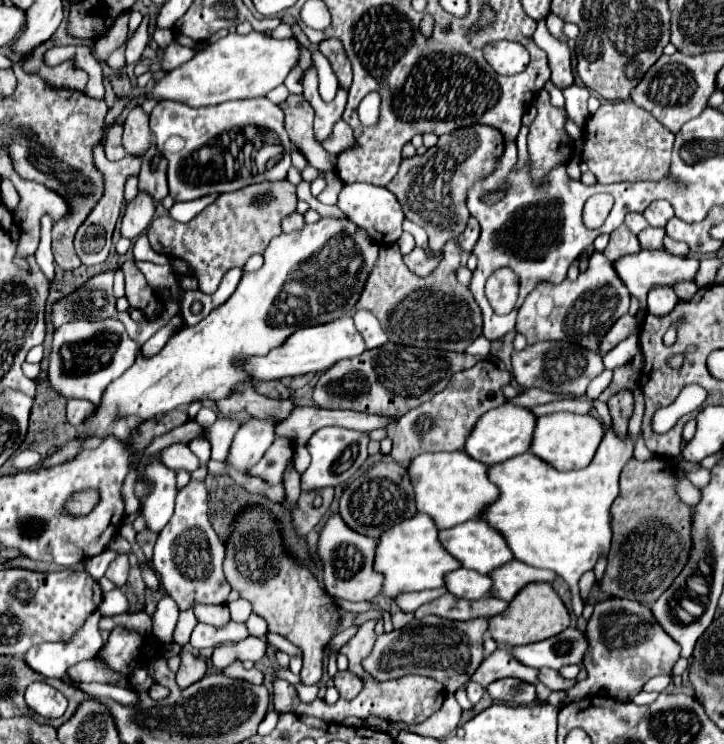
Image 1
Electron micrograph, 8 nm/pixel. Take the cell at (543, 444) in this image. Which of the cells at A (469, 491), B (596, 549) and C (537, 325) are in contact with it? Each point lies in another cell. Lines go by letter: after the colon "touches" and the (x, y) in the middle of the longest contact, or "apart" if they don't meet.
A: apart
B: touches (572, 469)
C: apart

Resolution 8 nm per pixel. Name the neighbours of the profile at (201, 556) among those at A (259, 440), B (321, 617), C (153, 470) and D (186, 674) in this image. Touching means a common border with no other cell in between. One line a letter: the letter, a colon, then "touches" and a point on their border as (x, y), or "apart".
A: apart
B: touches (222, 568)
C: touches (172, 512)
D: apart

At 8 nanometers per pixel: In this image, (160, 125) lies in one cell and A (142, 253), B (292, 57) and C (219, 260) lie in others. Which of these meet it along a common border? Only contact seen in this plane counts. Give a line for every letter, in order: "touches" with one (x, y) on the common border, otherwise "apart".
A: apart
B: touches (212, 105)
C: touches (253, 184)

